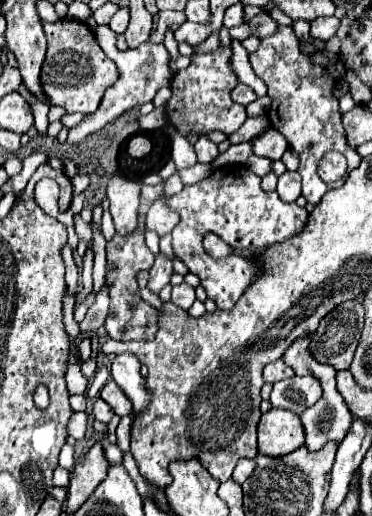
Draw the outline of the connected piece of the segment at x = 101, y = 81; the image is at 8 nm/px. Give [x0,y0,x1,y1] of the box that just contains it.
[42,20,118,114]

